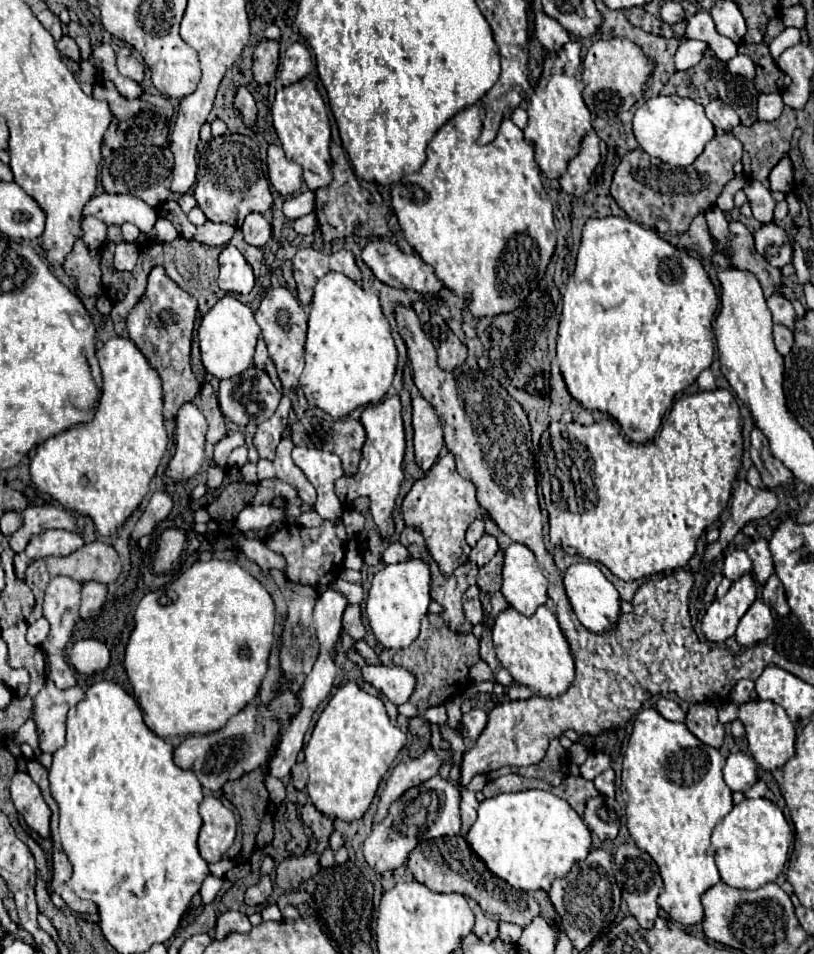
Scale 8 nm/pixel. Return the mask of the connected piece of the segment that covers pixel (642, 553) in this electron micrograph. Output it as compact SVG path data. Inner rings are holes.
M729 390L697 392L681 396L659 433L645 444L627 442L619 426L605 418L589 426L579 422L551 422L551 446L555 450L555 484L545 474L545 506L549 512L551 542L587 558L601 562L617 578L629 582L649 574L669 575L689 562L699 536L727 508L733 482L743 454L743 422L739 404Z

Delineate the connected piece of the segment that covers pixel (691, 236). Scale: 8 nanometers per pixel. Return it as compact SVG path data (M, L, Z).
M697 216L691 222L689 230L679 236L679 246L699 254L703 260L709 260L709 256L713 252L713 240L709 236L709 228L705 224L705 216Z

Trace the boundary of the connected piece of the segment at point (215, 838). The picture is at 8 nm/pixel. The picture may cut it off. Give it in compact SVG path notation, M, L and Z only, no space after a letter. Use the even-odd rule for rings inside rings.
M215 796L203 798L199 814L203 818L199 832L199 852L203 860L219 862L235 840L235 816Z

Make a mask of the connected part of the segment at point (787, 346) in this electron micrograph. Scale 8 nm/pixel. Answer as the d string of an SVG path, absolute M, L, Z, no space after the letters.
M775 326L773 328L773 336L775 336L777 350L783 356L787 356L791 352L791 348L793 348L793 332L789 328L785 328L785 326Z

